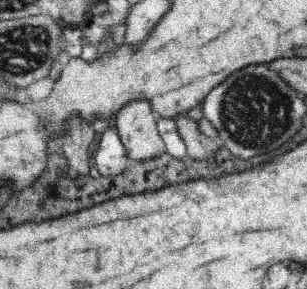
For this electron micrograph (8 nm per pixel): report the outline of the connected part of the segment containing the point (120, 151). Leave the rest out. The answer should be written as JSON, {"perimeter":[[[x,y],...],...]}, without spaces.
{"perimeter":[[[116,126],[107,127],[93,154],[93,162],[97,169],[106,177],[111,178],[125,169],[127,159],[129,159],[127,148],[123,145]]]}

